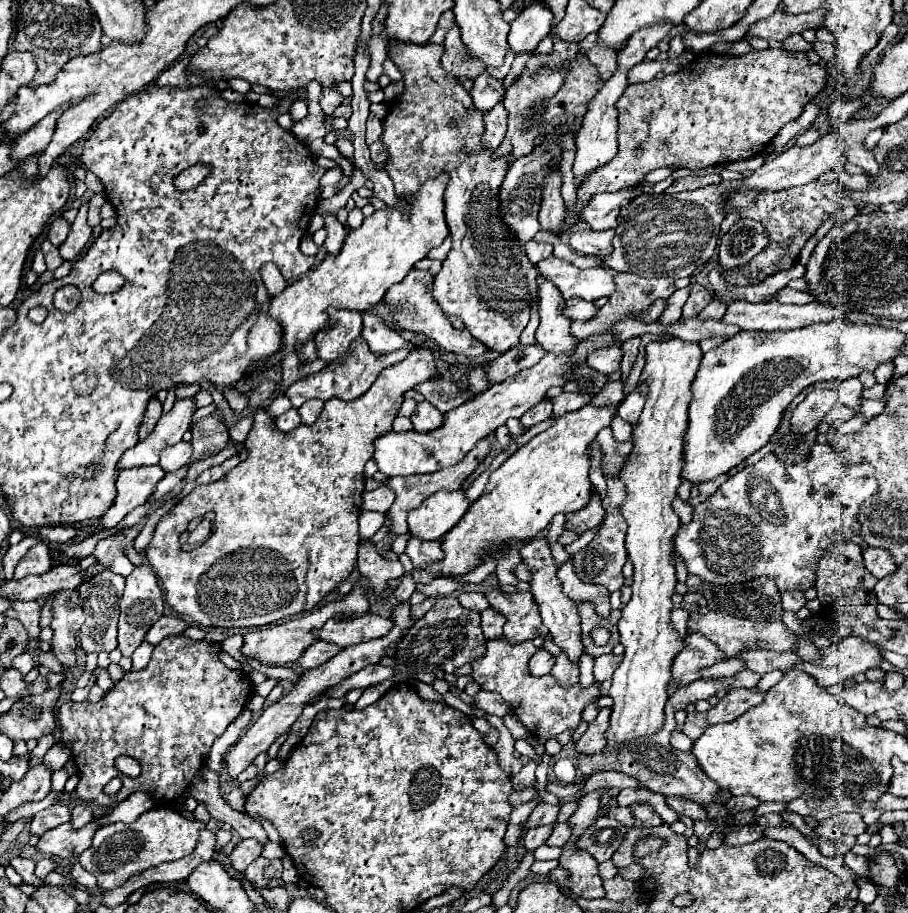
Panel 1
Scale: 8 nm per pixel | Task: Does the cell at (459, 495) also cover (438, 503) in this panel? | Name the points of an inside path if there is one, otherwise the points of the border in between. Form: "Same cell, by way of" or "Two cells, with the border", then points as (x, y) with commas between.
Same cell, by way of (449, 502)

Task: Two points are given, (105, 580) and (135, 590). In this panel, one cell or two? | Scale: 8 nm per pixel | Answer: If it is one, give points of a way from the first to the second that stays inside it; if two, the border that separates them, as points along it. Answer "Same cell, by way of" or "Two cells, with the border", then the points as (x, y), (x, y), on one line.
Two cells, with the border (118, 648), (118, 621), (119, 616), (121, 615), (121, 598), (124, 592), (124, 587), (126, 586), (125, 577)

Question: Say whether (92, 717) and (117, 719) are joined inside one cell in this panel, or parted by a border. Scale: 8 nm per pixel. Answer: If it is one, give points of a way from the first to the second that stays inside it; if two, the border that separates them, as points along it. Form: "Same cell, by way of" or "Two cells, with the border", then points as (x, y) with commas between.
Same cell, by way of (107, 710)

